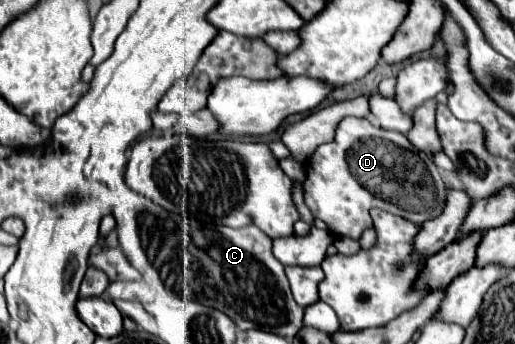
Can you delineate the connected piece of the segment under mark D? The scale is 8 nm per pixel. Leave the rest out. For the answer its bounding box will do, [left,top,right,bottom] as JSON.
[305,117,447,239]

